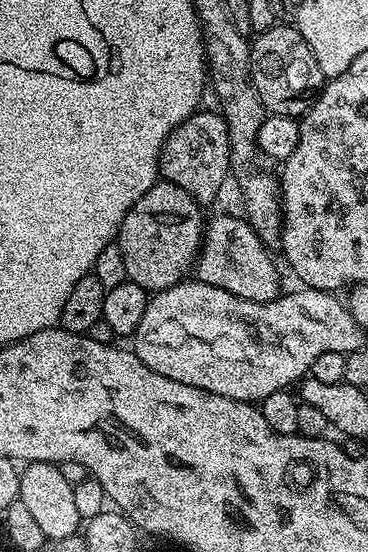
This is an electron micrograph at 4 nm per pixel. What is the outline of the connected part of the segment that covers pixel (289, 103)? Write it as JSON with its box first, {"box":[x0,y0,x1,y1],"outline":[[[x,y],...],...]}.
{"box":[250,25,325,115],"outline":[[[276,25],[258,32],[250,40],[250,46],[252,83],[266,110],[273,115],[304,115],[322,91],[325,77],[298,26]]]}

